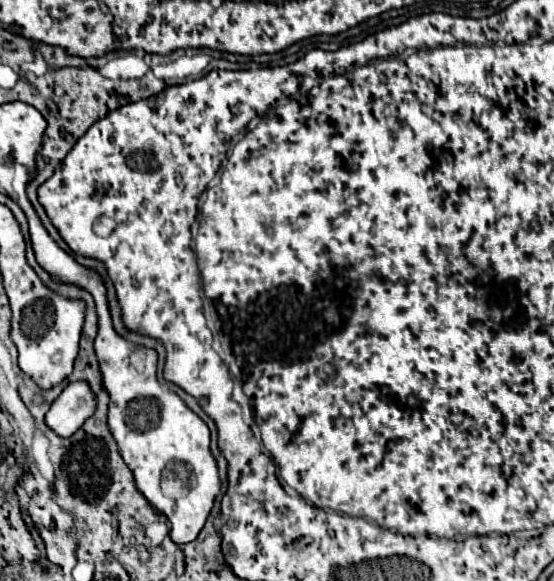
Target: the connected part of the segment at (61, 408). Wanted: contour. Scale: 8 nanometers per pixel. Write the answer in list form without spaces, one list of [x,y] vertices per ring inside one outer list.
[[[70,382],[46,414],[46,424],[60,436],[72,436],[96,412],[96,394],[90,384]]]

